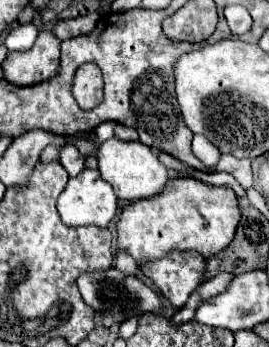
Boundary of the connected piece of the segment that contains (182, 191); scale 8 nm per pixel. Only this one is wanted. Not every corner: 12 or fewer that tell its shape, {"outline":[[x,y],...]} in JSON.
{"outline":[[193,177],[123,207],[117,247],[137,265],[209,259],[233,241],[231,189]]}

